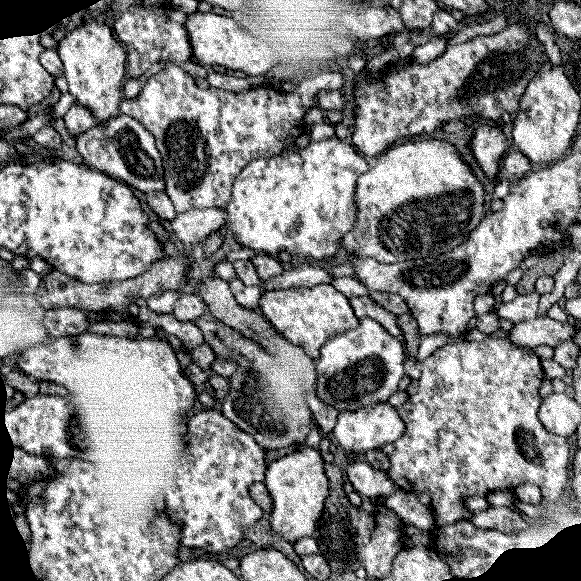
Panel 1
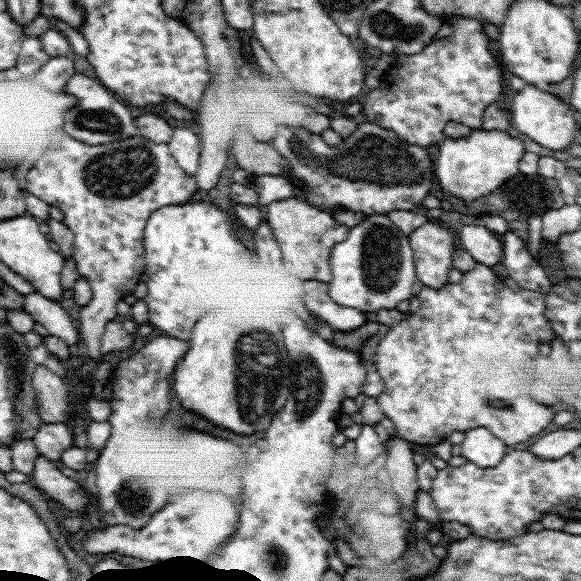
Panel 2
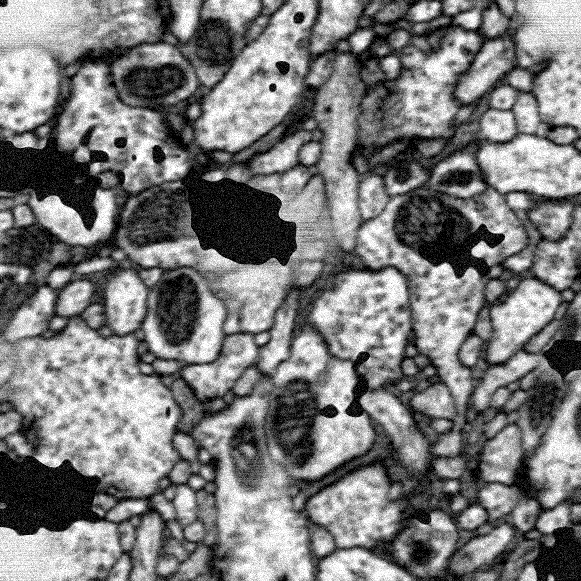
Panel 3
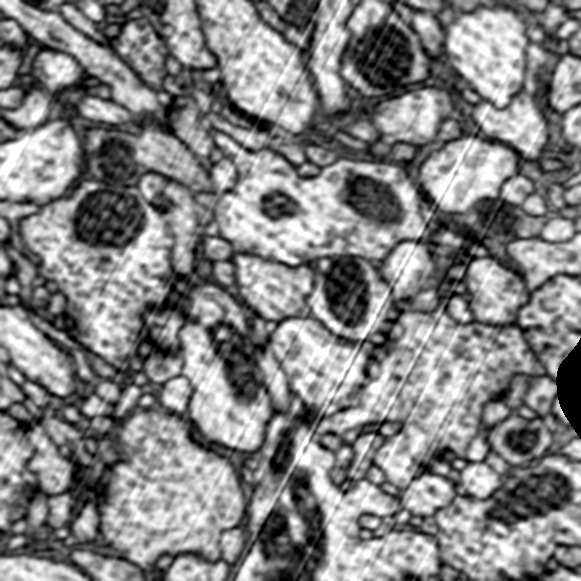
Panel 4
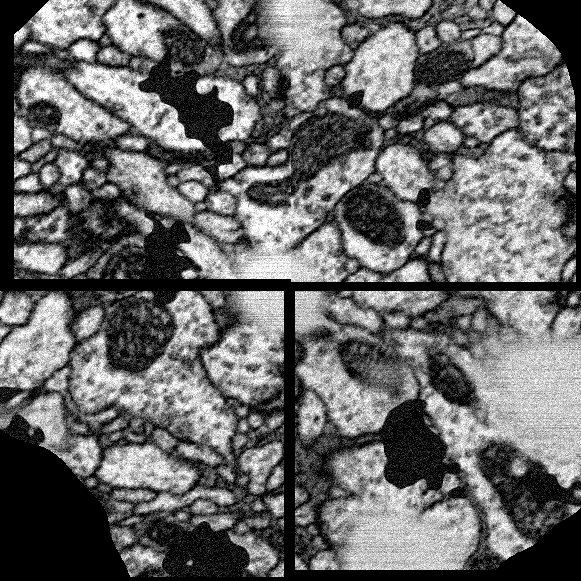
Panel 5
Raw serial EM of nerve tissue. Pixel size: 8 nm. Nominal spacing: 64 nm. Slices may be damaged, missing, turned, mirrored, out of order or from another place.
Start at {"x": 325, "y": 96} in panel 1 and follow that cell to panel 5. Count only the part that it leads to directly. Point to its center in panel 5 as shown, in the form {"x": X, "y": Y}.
{"x": 257, "y": 462}

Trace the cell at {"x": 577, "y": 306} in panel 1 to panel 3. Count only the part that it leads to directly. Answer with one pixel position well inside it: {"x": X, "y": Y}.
{"x": 166, "y": 565}

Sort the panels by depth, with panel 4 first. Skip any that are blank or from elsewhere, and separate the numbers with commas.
4, 5, 3, 2, 1

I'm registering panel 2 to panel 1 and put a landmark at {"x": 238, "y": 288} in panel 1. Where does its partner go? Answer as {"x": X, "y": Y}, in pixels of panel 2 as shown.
{"x": 258, "y": 180}

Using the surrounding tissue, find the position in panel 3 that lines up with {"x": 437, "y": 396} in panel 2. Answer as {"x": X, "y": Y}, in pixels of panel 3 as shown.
{"x": 116, "y": 449}

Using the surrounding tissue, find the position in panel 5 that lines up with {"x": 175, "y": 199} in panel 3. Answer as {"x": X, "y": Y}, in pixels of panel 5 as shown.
{"x": 303, "y": 136}

